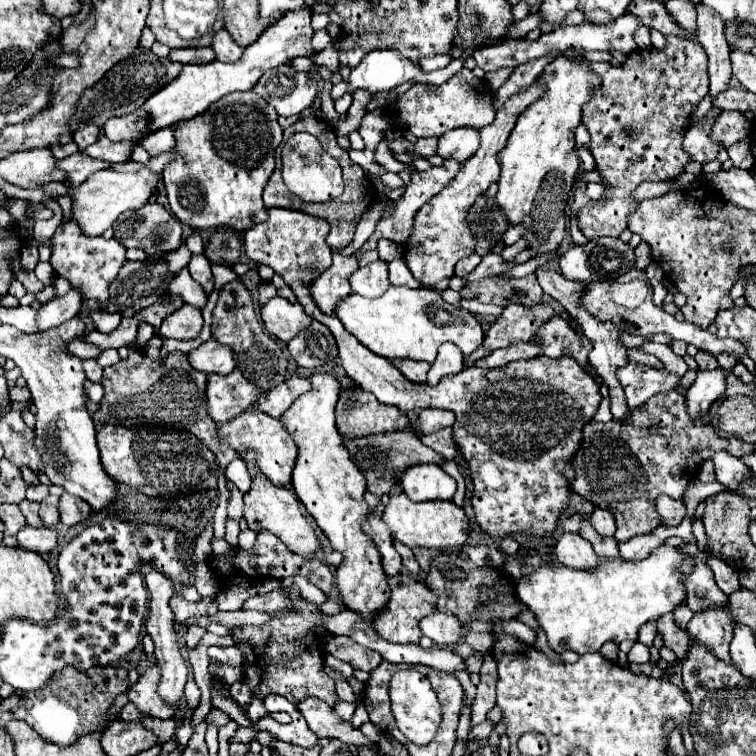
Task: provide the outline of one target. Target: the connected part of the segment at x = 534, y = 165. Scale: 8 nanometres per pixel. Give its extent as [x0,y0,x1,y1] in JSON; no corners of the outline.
[495,54,599,256]

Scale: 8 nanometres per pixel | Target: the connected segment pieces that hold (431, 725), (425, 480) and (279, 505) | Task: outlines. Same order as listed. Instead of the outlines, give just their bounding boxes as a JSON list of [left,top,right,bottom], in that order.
[[391,670,443,746],[401,464,457,502],[243,454,321,558]]

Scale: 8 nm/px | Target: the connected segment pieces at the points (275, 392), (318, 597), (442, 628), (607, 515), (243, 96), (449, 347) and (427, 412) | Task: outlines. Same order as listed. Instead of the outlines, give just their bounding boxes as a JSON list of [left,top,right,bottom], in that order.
[[253,376,311,418],[281,576,327,605],[419,610,463,646],[589,508,615,536],[163,90,283,232],[427,344,463,386],[415,408,455,434]]

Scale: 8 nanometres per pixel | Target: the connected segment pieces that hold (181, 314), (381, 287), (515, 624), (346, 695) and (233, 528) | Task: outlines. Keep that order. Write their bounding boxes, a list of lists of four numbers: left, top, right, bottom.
[[159,304,203,340],[351,260,389,298],[503,619,536,646],[335,678,355,702],[224,520,240,547]]

